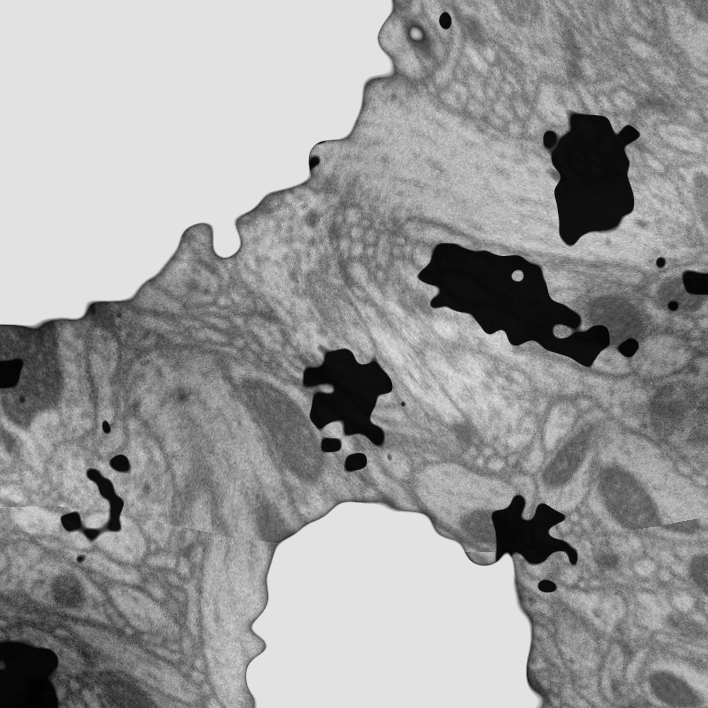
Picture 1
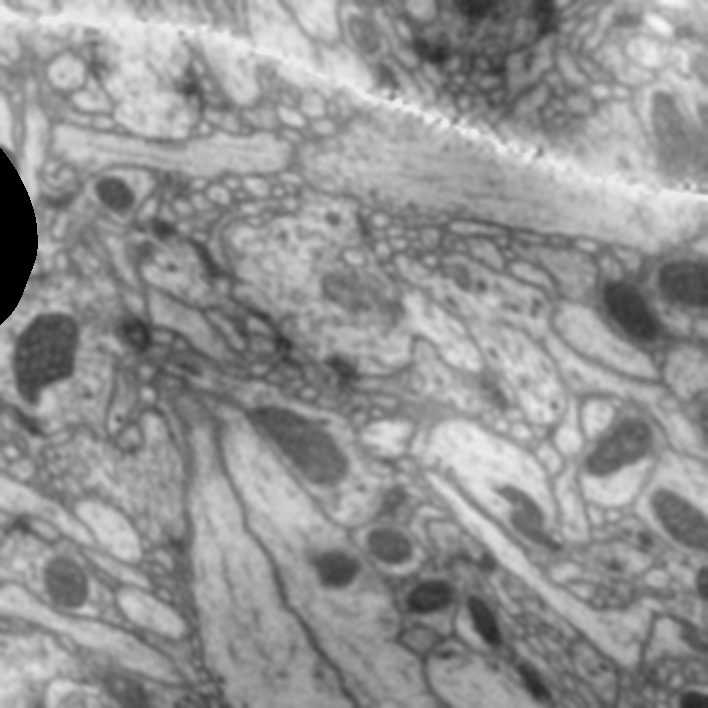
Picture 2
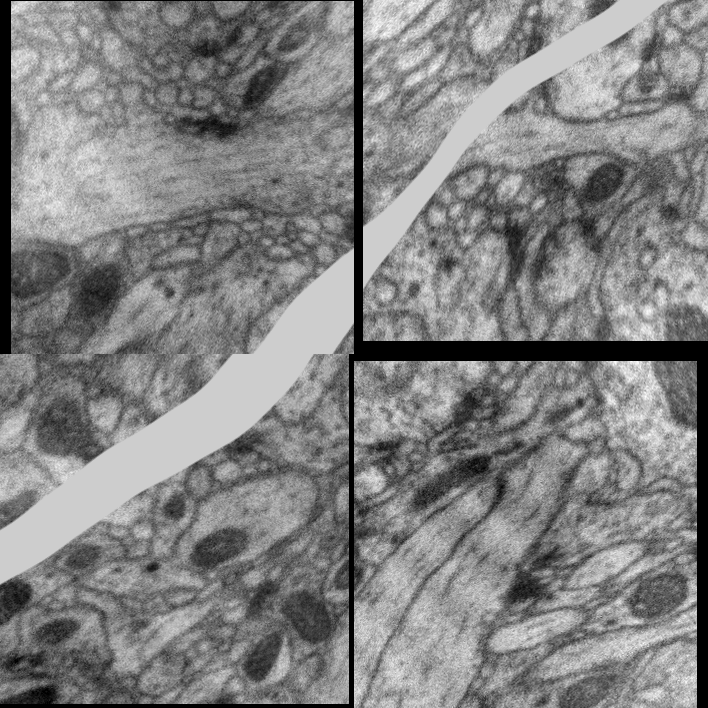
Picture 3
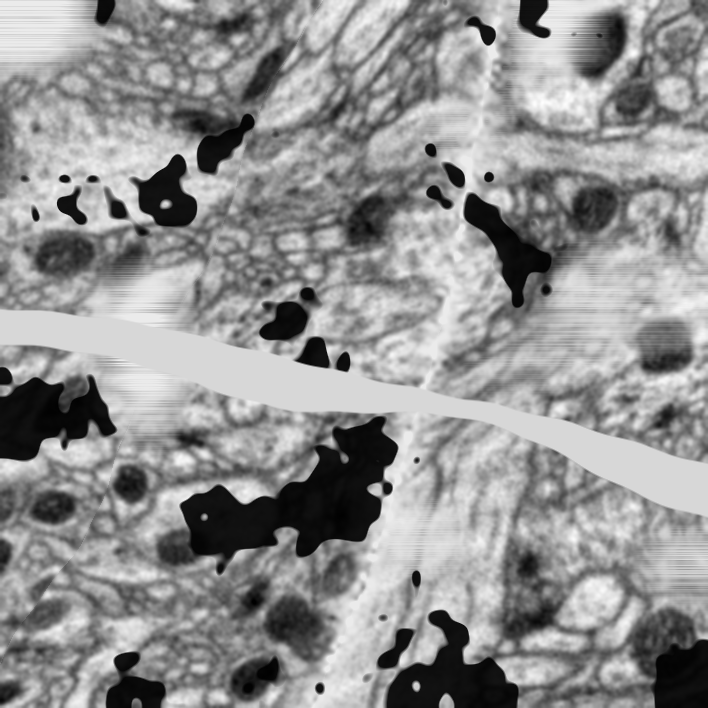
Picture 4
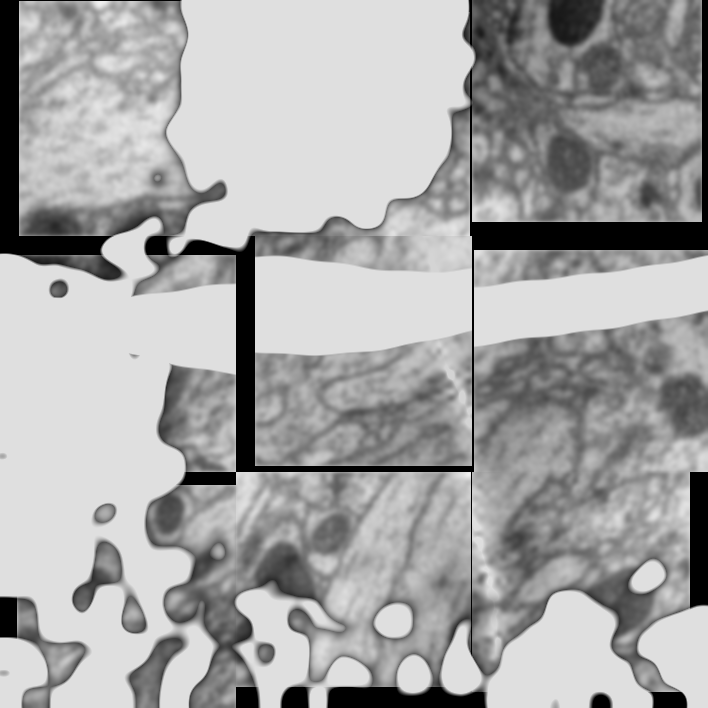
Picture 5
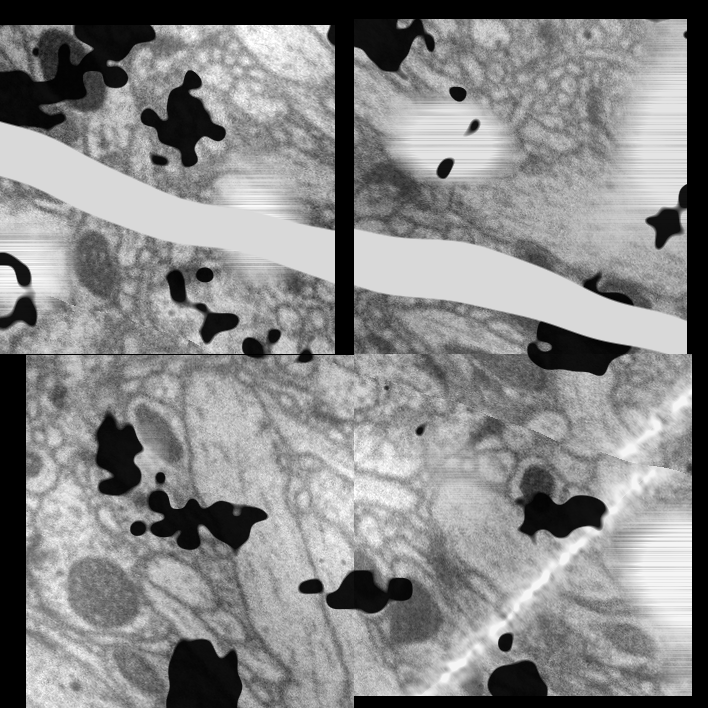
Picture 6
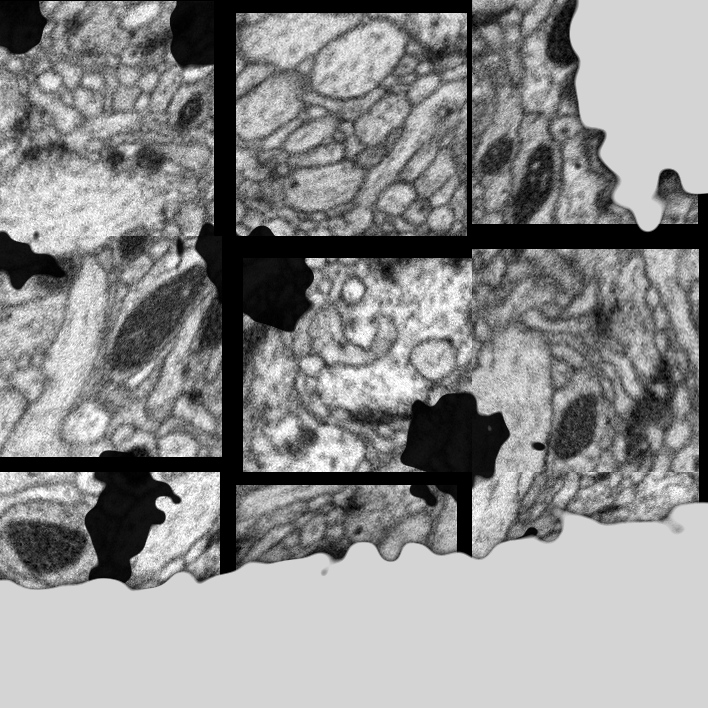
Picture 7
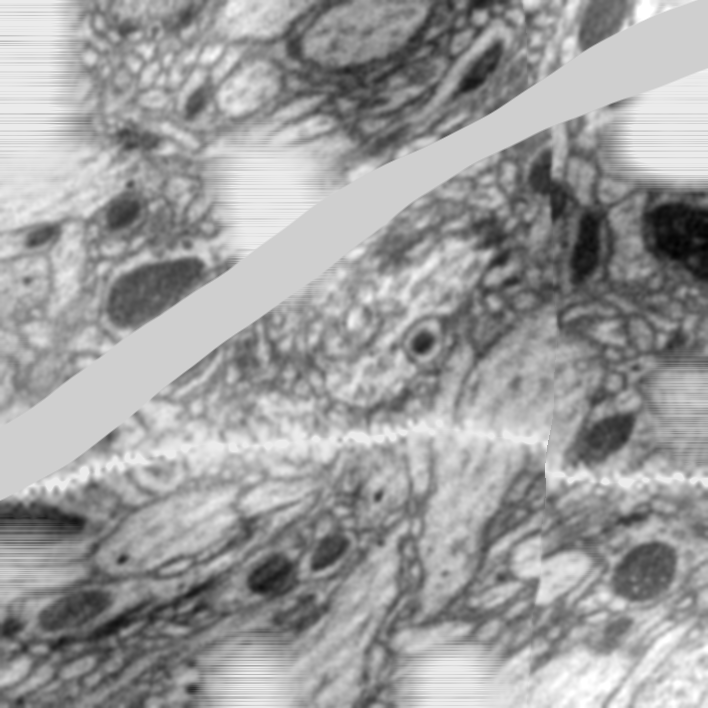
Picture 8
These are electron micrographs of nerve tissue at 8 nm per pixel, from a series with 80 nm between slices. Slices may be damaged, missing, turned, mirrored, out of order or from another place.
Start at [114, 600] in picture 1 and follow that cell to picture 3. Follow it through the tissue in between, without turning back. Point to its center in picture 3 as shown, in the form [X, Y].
[538, 628]

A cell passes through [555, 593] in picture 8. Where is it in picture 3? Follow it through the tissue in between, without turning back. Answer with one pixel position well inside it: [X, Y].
[595, 572]

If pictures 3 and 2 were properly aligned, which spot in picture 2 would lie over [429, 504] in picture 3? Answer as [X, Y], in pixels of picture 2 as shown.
[305, 460]

